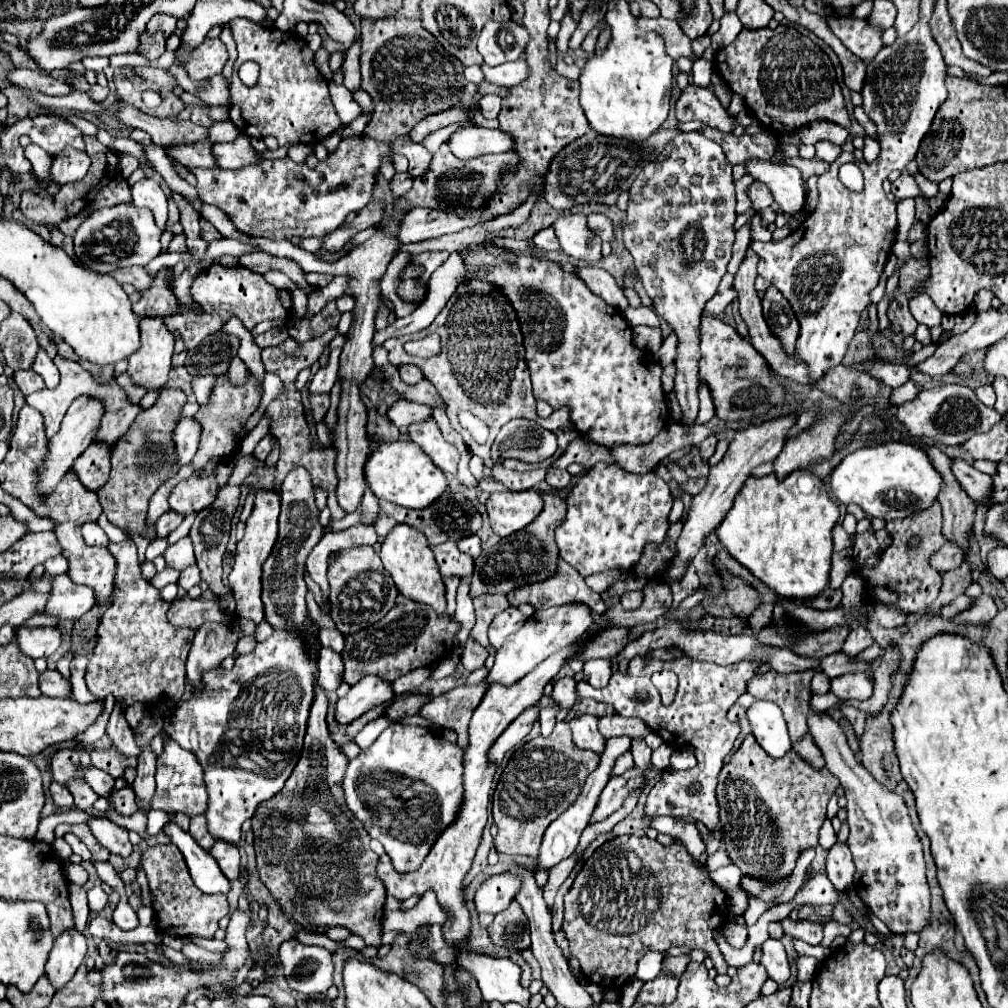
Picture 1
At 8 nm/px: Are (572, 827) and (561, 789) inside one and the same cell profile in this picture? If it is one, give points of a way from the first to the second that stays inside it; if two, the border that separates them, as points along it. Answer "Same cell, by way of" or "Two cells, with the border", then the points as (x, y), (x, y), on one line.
Two cells, with the border (534, 858), (538, 855), (538, 848), (541, 846), (541, 841), (547, 827), (575, 803), (585, 781), (597, 769), (600, 761)

